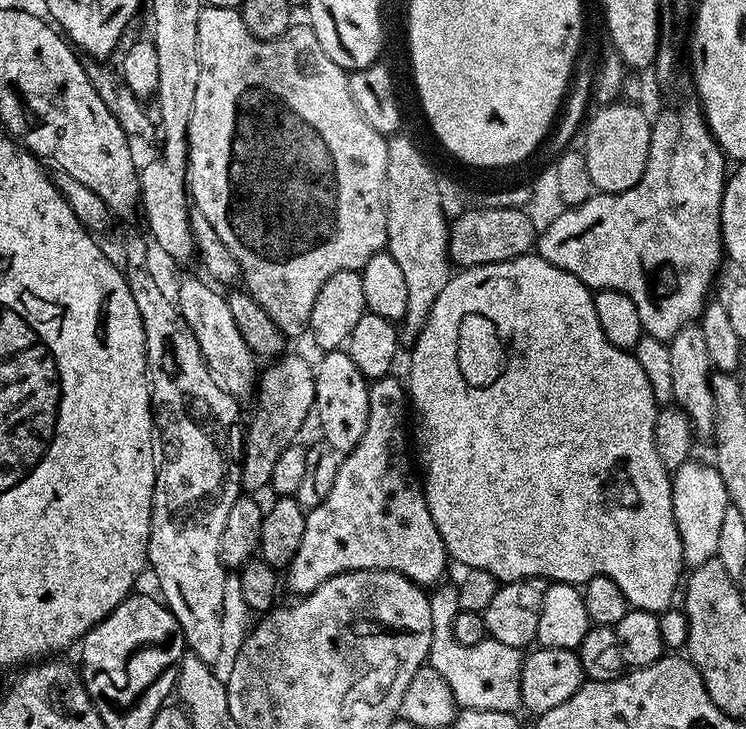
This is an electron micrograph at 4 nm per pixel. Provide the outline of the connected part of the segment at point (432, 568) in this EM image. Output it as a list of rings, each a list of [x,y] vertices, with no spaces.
[[[389,374],[380,380],[371,381],[368,390],[368,417],[366,418],[366,434],[362,434],[358,446],[350,450],[341,459],[338,474],[334,478],[334,487],[330,490],[326,502],[322,506],[307,509],[304,521],[306,530],[302,530],[302,542],[298,546],[298,554],[289,562],[286,569],[286,588],[296,592],[297,597],[308,596],[322,582],[334,578],[343,572],[367,572],[369,568],[401,572],[415,584],[436,586],[445,578],[444,571],[450,565],[450,557],[442,538],[438,534],[438,526],[434,526],[434,518],[428,509],[424,497],[424,485],[421,477],[412,473],[414,460],[408,457],[410,448],[410,424],[404,421],[406,412],[406,388],[403,383]]]

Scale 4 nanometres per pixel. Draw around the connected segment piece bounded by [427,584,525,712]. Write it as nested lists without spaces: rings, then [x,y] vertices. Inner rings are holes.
[[[453,585],[435,587],[428,597],[430,602],[431,638],[427,663],[450,686],[460,708],[474,710],[502,710],[516,712],[521,707],[520,679],[525,653],[514,646],[502,646],[502,642],[486,638],[478,646],[467,648],[453,634],[453,619],[457,617],[458,592]]]

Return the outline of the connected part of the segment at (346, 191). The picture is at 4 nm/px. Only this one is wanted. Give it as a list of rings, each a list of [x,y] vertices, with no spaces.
[[[211,6],[201,7],[198,14],[198,90],[194,90],[194,110],[188,119],[188,191],[190,193],[191,203],[198,210],[206,214],[207,221],[214,226],[215,233],[218,234],[222,242],[226,244],[234,258],[237,259],[240,267],[242,284],[246,291],[260,304],[262,310],[273,319],[274,326],[284,332],[285,337],[300,336],[309,331],[308,323],[310,322],[310,310],[314,310],[314,301],[318,298],[318,290],[326,286],[326,278],[334,278],[334,274],[339,272],[359,272],[374,258],[374,254],[385,251],[388,247],[388,210],[384,199],[384,183],[386,182],[386,158],[388,157],[388,140],[366,118],[362,118],[362,110],[358,110],[358,102],[350,94],[350,82],[348,81],[349,73],[339,68],[328,55],[326,50],[318,43],[318,38],[314,30],[307,23],[293,23],[283,32],[277,40],[260,40],[246,26],[243,15],[235,8],[214,8]]]

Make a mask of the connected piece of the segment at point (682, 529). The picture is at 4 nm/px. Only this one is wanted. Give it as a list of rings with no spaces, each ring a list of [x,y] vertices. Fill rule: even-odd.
[[[688,459],[681,468],[671,473],[674,518],[682,538],[684,563],[688,566],[701,564],[715,557],[718,550],[718,536],[722,534],[722,518],[730,506],[722,474],[711,463],[703,464],[696,459]]]

